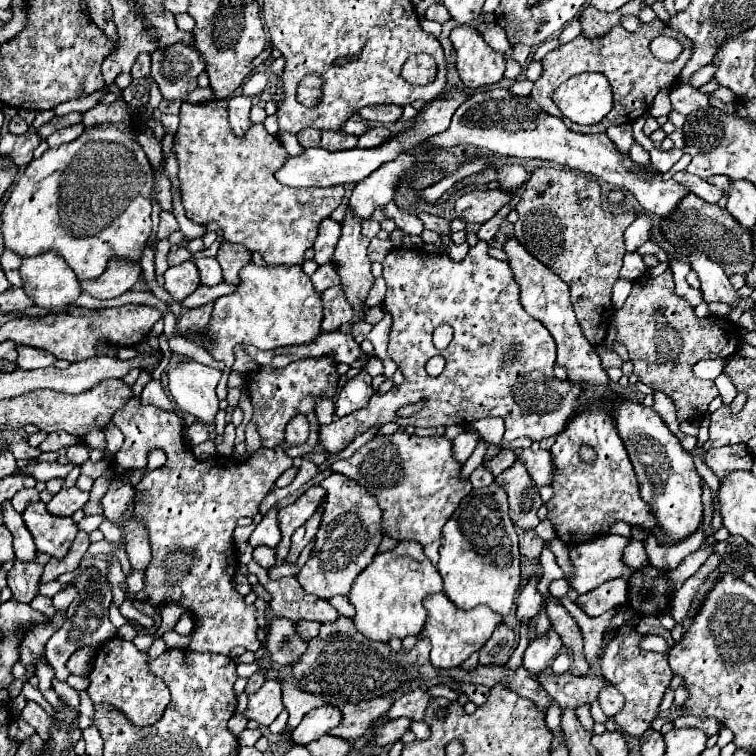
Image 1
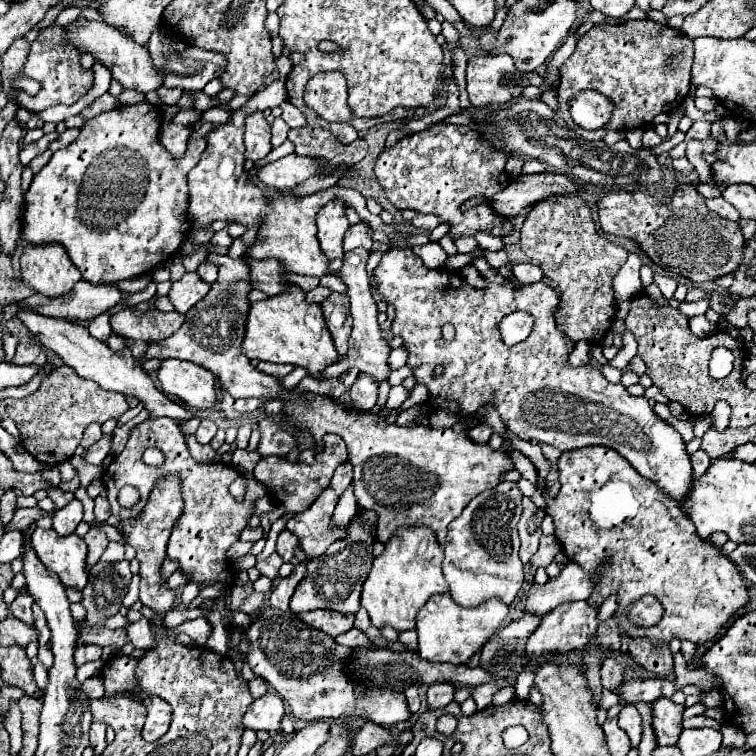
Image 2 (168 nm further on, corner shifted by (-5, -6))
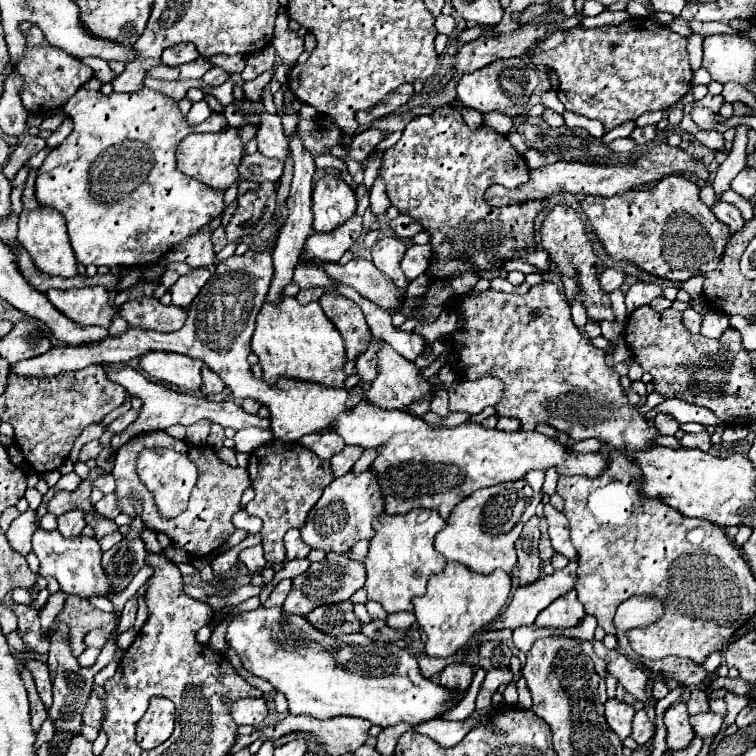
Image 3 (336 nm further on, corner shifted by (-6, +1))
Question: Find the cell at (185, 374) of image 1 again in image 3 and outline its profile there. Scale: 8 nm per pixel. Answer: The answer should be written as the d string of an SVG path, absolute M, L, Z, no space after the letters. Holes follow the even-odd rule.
M148 352L140 356L140 370L158 382L168 382L184 392L196 394L202 386L200 368L204 362L174 352Z

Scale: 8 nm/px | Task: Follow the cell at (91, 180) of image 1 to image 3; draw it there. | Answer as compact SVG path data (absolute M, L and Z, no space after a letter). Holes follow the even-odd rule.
M80 88L62 110L74 122L74 130L40 166L36 198L42 206L62 212L76 260L84 266L158 262L168 248L222 214L224 192L212 192L176 170L176 146L192 132L228 128L224 114L190 126L172 98L148 88L110 96Z

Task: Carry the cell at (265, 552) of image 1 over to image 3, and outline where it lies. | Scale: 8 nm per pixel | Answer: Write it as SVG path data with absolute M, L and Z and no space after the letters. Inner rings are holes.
M274 438L258 446L250 454L248 474L250 474L250 482L256 496L246 506L246 512L262 520L260 544L264 546L264 558L272 564L282 562L286 558L284 534L290 528L302 528L308 512L322 496L322 490L334 480L330 460L318 458L312 450L304 448L302 444L284 444L282 440Z

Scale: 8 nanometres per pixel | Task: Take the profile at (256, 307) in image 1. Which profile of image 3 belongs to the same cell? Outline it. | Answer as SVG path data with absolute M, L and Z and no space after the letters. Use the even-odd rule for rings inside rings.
M284 296L280 304L264 302L256 318L252 350L260 358L262 374L268 384L276 384L282 378L296 378L302 382L318 382L328 388L344 388L344 382L348 378L344 372L344 338L326 318L318 302L302 306L292 296Z

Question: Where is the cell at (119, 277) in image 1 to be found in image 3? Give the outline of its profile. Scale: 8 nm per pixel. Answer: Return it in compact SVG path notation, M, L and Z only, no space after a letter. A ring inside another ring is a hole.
M84 286L70 290L48 290L48 300L70 320L78 324L96 324L108 329L114 306L110 304L108 292L102 286Z

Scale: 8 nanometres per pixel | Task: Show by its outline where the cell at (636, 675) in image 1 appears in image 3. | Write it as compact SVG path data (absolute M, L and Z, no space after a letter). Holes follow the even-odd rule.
M678 702L674 706L670 706L664 714L664 722L668 728L668 736L666 736L666 744L670 750L682 750L688 748L688 744L692 742L692 738L696 736L692 732L692 726L688 722L688 712L686 712L686 704Z

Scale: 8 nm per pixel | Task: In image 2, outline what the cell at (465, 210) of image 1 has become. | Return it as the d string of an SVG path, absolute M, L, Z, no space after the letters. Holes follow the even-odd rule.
M547 171L539 175L519 175L507 189L493 195L493 211L503 217L515 217L521 209L541 199L565 193L575 193L575 185L565 175Z

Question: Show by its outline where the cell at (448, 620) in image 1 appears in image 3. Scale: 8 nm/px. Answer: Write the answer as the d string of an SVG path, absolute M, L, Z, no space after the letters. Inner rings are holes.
M446 564L444 572L430 576L428 592L412 600L416 624L428 636L426 654L436 658L452 656L462 650L478 630L494 622L510 594L510 578L508 572L500 570L492 574L476 574L464 564Z

